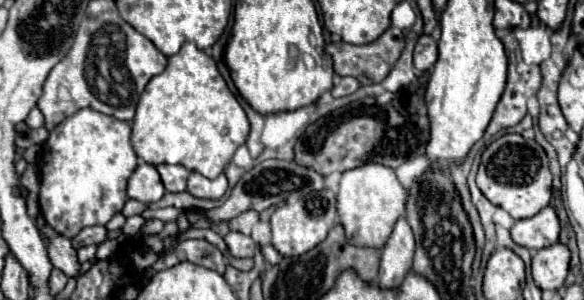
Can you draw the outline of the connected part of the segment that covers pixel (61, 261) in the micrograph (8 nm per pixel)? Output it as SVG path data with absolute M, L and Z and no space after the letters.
M40 216L36 222L38 222L40 232L42 232L44 236L48 236L48 240L50 240L50 242L48 242L48 256L50 256L54 268L62 270L68 278L78 278L78 276L80 276L80 262L78 262L78 258L76 258L76 250L72 248L70 240L64 238L64 236L60 236L60 234L56 234L56 232L44 222L42 216Z

